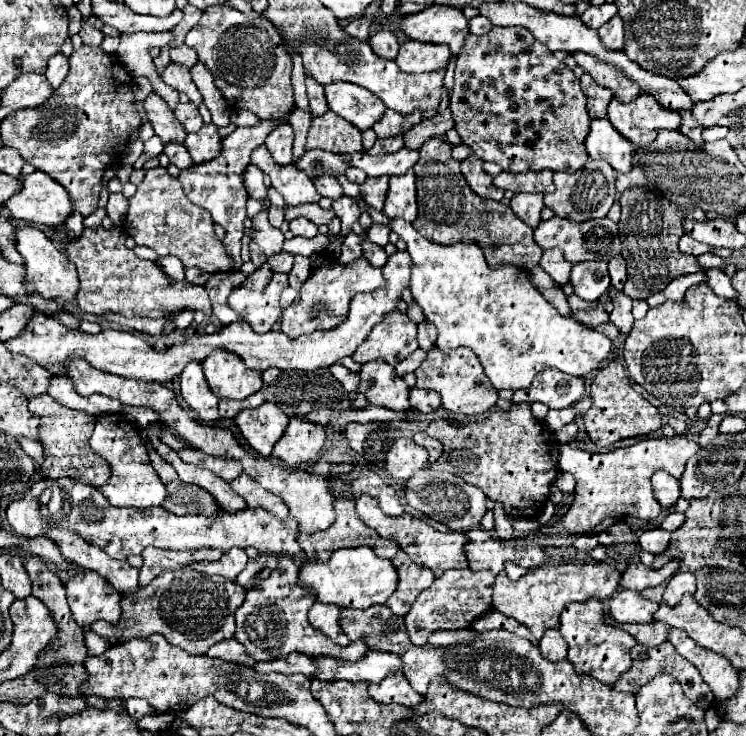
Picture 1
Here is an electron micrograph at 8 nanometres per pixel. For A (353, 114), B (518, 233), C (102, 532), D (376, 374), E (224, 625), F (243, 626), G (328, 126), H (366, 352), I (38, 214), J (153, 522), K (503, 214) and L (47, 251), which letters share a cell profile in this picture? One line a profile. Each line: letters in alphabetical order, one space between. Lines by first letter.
A
B K
C J
D
E
F
G
H
I
L

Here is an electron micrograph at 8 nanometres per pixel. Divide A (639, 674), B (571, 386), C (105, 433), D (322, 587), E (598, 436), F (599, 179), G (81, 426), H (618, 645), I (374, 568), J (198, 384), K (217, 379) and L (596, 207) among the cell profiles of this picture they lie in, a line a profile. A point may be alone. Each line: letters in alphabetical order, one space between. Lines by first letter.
A
B
C
D I
E
F L
G
H
J
K

